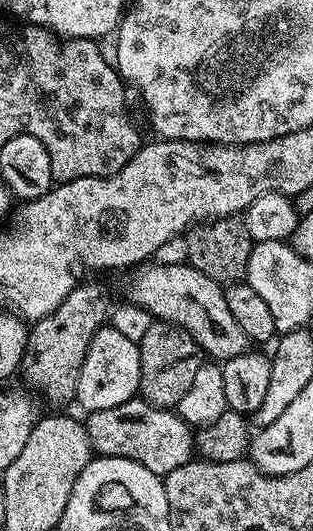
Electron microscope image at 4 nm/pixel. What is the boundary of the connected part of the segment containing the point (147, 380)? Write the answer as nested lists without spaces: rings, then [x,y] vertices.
[[[152,322],[145,338],[137,341],[141,358],[139,392],[142,399],[156,408],[174,409],[185,398],[185,390],[193,382],[197,370],[205,362],[205,353],[189,333],[175,324]]]

